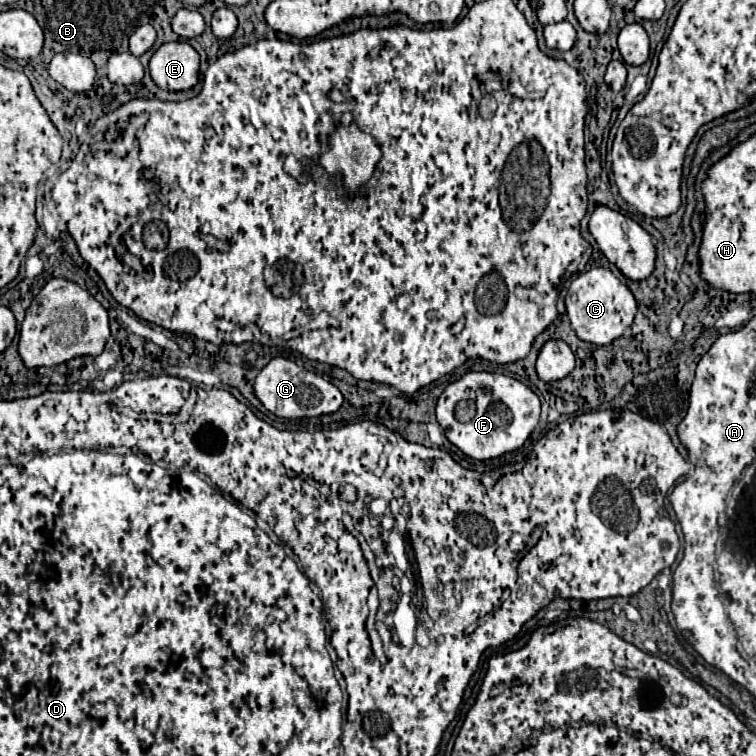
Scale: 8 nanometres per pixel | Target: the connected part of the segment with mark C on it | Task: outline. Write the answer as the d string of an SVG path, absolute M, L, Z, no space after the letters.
M591 268L579 274L569 286L565 306L575 334L597 346L605 346L615 338L621 338L633 326L633 318L637 314L637 300L633 292L609 268Z

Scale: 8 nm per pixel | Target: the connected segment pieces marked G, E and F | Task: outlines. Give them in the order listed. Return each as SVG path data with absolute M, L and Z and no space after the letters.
M273 358L255 378L253 384L255 396L257 400L275 416L279 418L313 418L313 416L321 416L321 414L331 414L335 410L339 410L339 406L343 404L343 396L341 392L327 380L323 380L321 376L317 376L315 372L309 372L305 368L299 368L295 362L287 360L287 358Z
M165 42L155 50L149 72L161 90L189 90L199 80L199 54L189 42Z
M493 372L465 374L463 378L449 384L443 390L441 398L437 400L437 422L445 430L445 436L465 456L473 460L489 460L489 458L497 458L507 452L519 450L525 444L525 440L531 436L535 426L539 424L539 414L541 414L541 404L539 404L537 394L531 388L527 388L523 382L515 378L509 378L505 374L493 374Z

